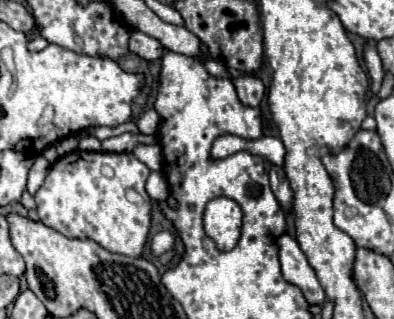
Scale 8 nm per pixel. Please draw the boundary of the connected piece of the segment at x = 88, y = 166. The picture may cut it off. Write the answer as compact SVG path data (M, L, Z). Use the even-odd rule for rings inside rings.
M76 150L66 156L60 156L48 170L42 186L36 190L34 200L36 200L36 212L40 220L62 232L68 238L90 238L98 242L102 248L114 252L114 254L124 254L124 256L140 256L144 252L148 232L150 232L150 210L152 202L150 196L144 190L146 178L150 170L144 166L134 154L122 152L84 152ZM104 170L112 170L112 176L106 176Z

